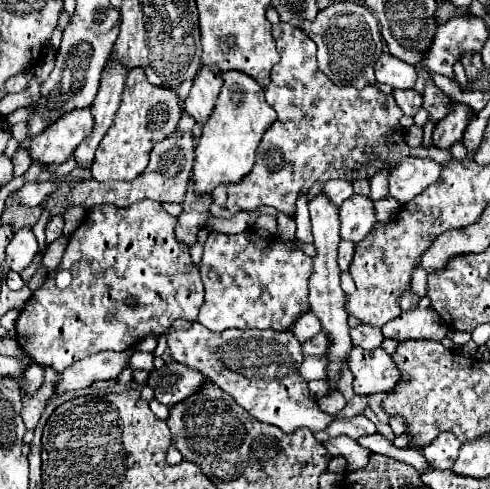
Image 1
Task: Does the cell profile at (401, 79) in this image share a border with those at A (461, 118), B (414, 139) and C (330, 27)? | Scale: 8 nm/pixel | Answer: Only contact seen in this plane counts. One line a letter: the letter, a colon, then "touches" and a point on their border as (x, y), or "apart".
A: apart
B: apart
C: touches (373, 66)

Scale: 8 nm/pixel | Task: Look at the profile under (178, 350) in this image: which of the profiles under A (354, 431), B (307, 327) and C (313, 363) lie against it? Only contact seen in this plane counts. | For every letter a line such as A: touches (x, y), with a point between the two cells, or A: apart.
A: touches (325, 428)
B: touches (295, 336)
C: touches (300, 373)

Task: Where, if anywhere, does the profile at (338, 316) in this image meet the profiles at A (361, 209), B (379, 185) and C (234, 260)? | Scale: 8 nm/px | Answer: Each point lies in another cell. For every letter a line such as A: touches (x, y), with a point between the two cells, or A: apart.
A: touches (339, 224)
B: apart
C: touches (308, 283)

